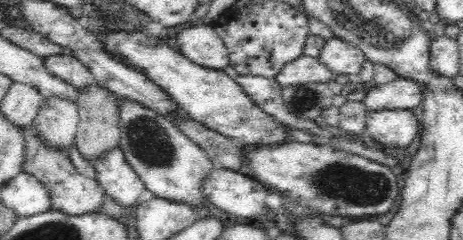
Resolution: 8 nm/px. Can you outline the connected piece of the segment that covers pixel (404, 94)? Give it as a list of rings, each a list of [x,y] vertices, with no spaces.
[[[397,77],[384,85],[370,85],[362,100],[369,111],[371,110],[410,110],[422,102],[425,92],[422,84],[412,80]]]

